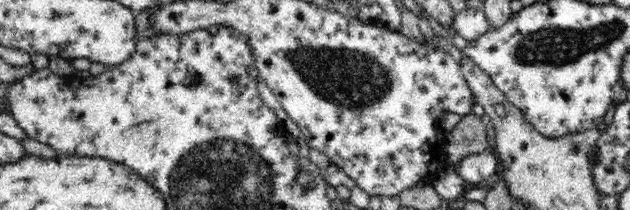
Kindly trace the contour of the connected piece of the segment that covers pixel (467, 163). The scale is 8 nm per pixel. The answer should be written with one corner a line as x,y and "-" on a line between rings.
488,149
484,153
466,156
453,166
456,177
460,177
462,182
470,187
488,180
496,171
496,167
498,168
498,160
494,157
492,149

